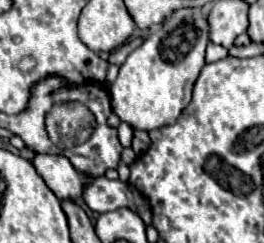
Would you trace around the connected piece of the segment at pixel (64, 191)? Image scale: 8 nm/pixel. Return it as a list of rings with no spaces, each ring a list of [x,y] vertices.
[[[36,153],[32,165],[58,199],[78,199],[82,195],[82,181],[92,181],[86,175],[74,171],[64,155]]]

